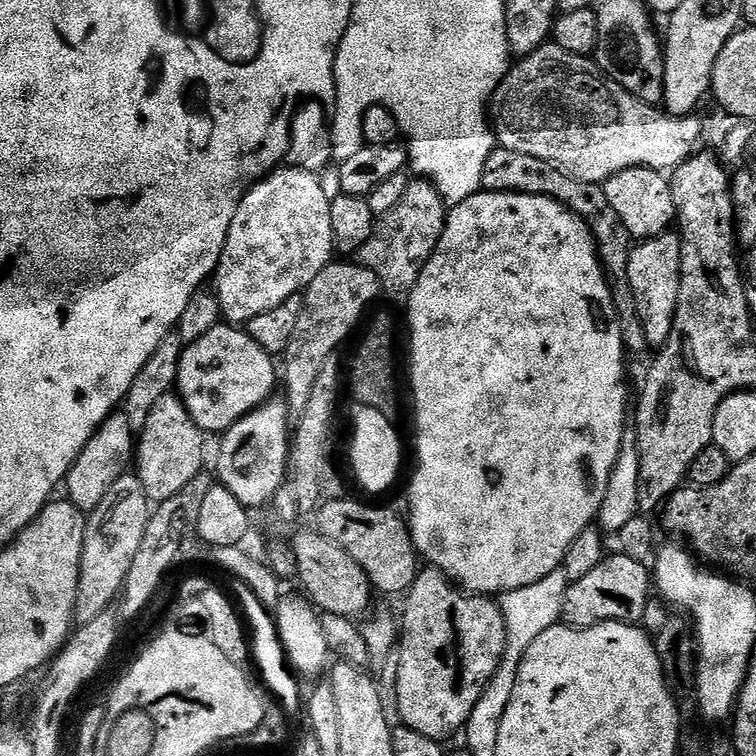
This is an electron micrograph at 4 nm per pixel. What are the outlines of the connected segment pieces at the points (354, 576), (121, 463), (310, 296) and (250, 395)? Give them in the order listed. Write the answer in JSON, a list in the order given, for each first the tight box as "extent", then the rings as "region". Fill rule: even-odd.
[{"extent":[290,530,374,618],"region":[[[319,530],[300,532],[296,541],[290,544],[294,553],[294,576],[300,579],[303,595],[312,602],[321,613],[329,612],[339,616],[360,618],[360,615],[372,604],[374,589],[367,574],[334,542],[326,540]]]},{"extent":[66,410,134,514],"region":[[[117,410],[103,420],[100,429],[93,434],[90,442],[82,450],[82,454],[74,462],[66,477],[67,499],[72,505],[87,514],[93,512],[110,494],[110,486],[118,482],[120,477],[129,471],[134,460],[134,429],[130,418],[123,410]]]},{"extent":[282,262,382,414],"region":[[[359,262],[340,263],[344,264],[328,264],[322,274],[310,282],[302,296],[304,305],[298,326],[282,353],[282,384],[288,387],[286,401],[292,414],[306,410],[314,382],[318,382],[318,374],[322,374],[322,366],[326,366],[330,357],[341,351],[339,348],[343,346],[344,339],[355,330],[364,311],[375,302],[376,295],[382,292],[382,280],[377,273],[371,272]]]},{"extent":[175,322,278,434],"region":[[[221,322],[214,326],[214,330],[210,330],[210,334],[204,334],[185,347],[184,353],[180,355],[175,391],[201,432],[223,434],[242,417],[273,399],[275,392],[272,391],[276,384],[278,388],[278,364],[274,357],[261,344],[254,342],[254,338],[243,327]]]}]

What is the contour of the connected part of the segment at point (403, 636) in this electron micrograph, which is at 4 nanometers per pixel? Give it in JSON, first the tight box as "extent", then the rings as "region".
{"extent":[394,566,508,742],"region":[[[428,566],[425,569],[425,572],[424,569],[417,571],[416,580],[406,593],[408,601],[404,604],[404,620],[402,616],[402,627],[398,632],[398,651],[394,656],[394,661],[396,660],[396,708],[400,711],[399,723],[403,727],[410,730],[418,730],[418,734],[426,734],[426,738],[431,740],[444,742],[447,741],[447,736],[452,736],[455,732],[457,735],[464,725],[468,723],[474,706],[478,706],[478,698],[482,698],[486,686],[492,681],[494,674],[498,670],[501,658],[504,657],[508,635],[506,634],[506,618],[502,614],[499,603],[493,597],[469,594],[453,584],[437,568]]]}

